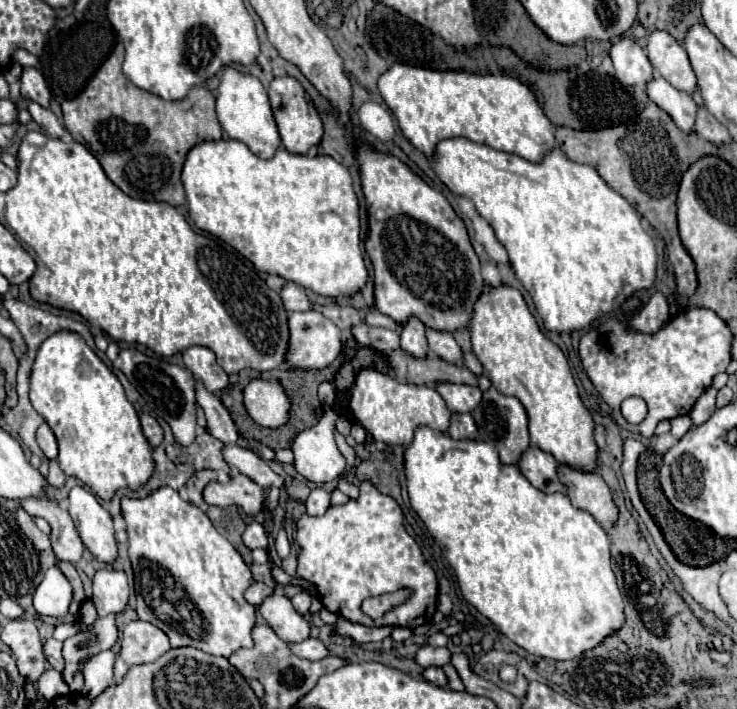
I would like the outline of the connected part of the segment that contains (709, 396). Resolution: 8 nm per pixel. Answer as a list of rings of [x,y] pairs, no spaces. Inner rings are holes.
[[[710,387],[694,405],[694,409],[690,411],[690,417],[694,421],[694,425],[700,425],[702,421],[706,421],[712,413],[716,411],[716,389]]]

